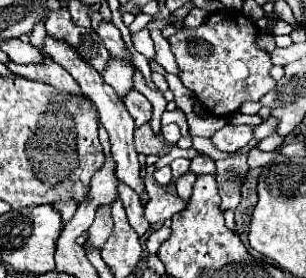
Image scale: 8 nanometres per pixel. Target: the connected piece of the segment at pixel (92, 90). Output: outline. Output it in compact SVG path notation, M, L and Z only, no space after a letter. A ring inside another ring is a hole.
M46 35L46 39L44 39L44 51L48 51L48 55L50 55L52 59L56 59L56 63L60 63L60 65L76 79L76 83L80 85L80 91L98 107L100 123L102 123L104 129L110 133L112 157L114 157L114 161L116 161L116 177L118 177L122 183L126 183L128 187L132 187L132 189L138 193L142 205L146 205L146 203L148 203L148 193L146 193L146 187L144 187L144 183L142 183L140 161L138 161L138 153L136 153L136 147L134 147L134 129L136 129L136 125L132 123L130 113L126 111L124 103L120 103L120 99L116 99L116 93L112 91L112 87L108 87L108 85L104 83L102 75L100 75L96 69L92 71L92 67L88 67L88 63L84 63L84 61L80 59L78 51L74 51L74 47L70 47L68 43L58 41L58 39Z

